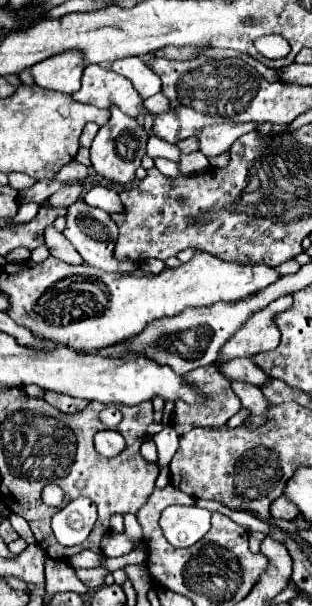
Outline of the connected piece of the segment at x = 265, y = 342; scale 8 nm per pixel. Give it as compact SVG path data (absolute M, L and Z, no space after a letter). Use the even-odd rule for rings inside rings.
M282 296L270 302L266 308L248 316L244 326L220 348L218 364L230 362L234 358L256 356L262 350L274 350L280 344L280 330L274 316L292 306L292 296Z

